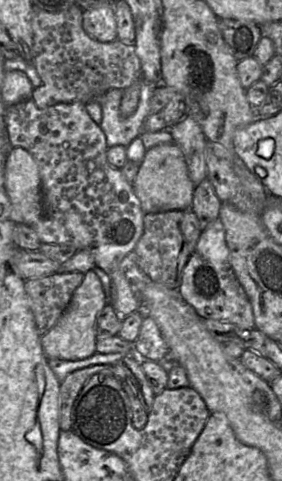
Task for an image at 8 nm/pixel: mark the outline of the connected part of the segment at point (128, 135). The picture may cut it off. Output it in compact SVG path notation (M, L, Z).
M142 78L141 91L139 101L135 112L128 118L120 116L120 105L123 97L124 89L113 88L104 93L100 98L102 106L102 121L100 127L106 136L107 147L122 145L127 147L135 138L140 136L143 124L150 110L150 100L155 88L160 84L154 84Z

